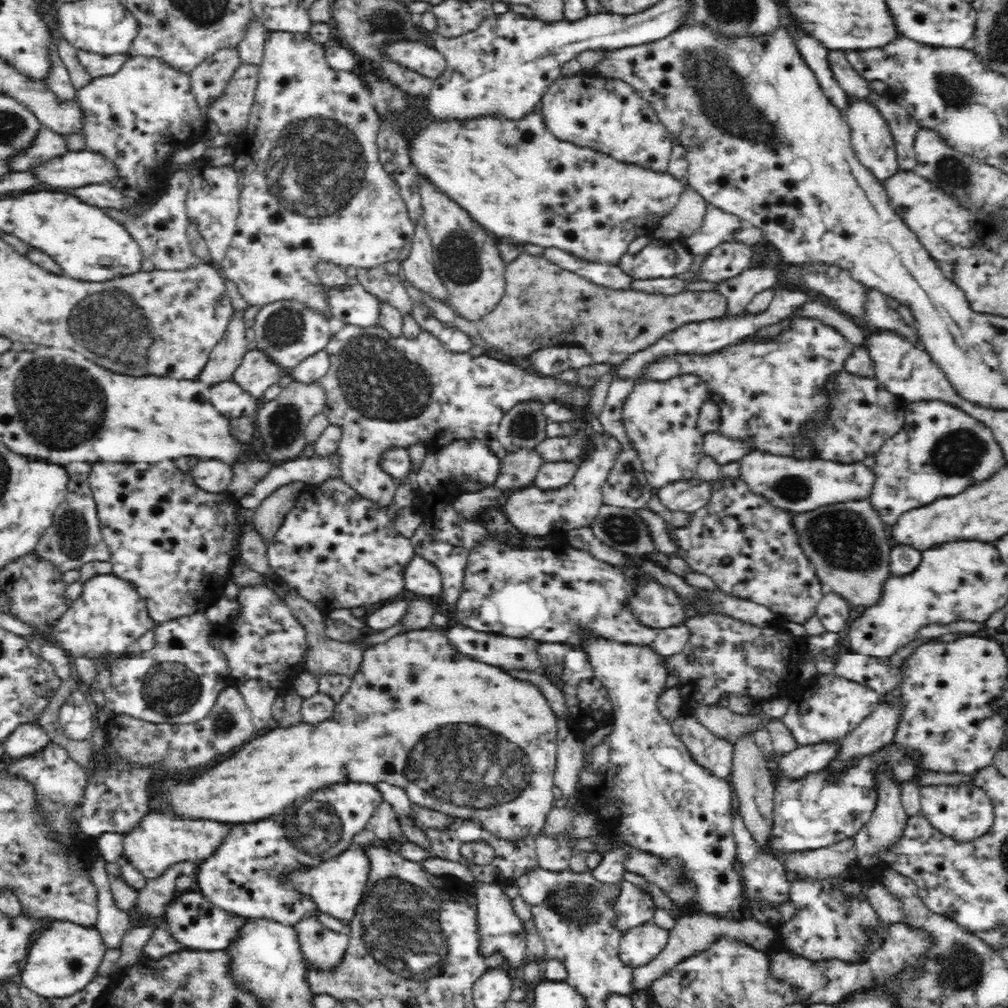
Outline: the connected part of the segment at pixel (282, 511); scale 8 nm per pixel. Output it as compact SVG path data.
M304 481L289 482L279 486L278 490L261 503L251 524L264 536L266 544L274 540L274 534L283 524L285 516L307 489L309 487Z

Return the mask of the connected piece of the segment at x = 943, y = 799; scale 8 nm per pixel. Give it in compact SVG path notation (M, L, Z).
M963 783L959 786L919 786L921 811L938 830L946 835L954 835L958 841L973 839L984 834L993 821L993 806L983 790Z

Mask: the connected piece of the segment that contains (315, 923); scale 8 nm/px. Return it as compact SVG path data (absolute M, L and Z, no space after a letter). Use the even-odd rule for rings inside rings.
M306 915L302 917L296 924L298 931L300 946L302 952L307 958L309 968L320 973L334 973L338 969L338 964L342 962L349 946L348 932L338 933L326 928L316 915Z

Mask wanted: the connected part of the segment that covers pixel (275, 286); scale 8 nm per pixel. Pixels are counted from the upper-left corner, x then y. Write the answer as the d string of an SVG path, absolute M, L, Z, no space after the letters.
M269 31L264 44L262 61L259 62L259 82L250 107L250 118L247 120L246 131L242 132L236 142L233 169L238 175L240 187L239 213L236 230L226 250L226 256L218 262L217 267L227 282L236 286L238 293L252 306L264 306L284 300L296 300L305 304L310 310L322 314L325 320L332 320L328 286L322 284L316 272L318 265L328 262L338 267L355 266L356 268L374 268L400 256L400 249L412 240L415 224L410 220L398 185L386 172L381 163L377 146L377 134L380 130L379 116L364 96L364 86L355 71L333 69L326 61L325 49L319 43L309 39L302 32Z

